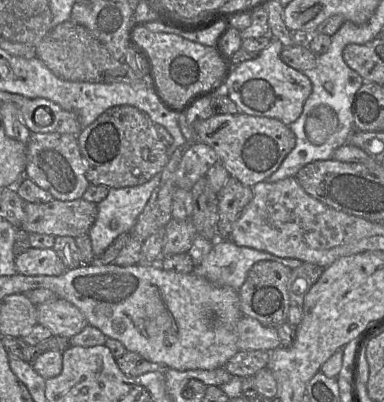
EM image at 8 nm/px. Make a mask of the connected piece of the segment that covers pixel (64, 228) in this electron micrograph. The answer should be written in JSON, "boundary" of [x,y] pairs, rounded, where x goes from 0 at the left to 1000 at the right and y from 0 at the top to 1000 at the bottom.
{"boundary":[[[214,490],[188,500],[65,505],[55,567],[76,580],[198,592],[229,582],[250,547],[253,507]]]}

